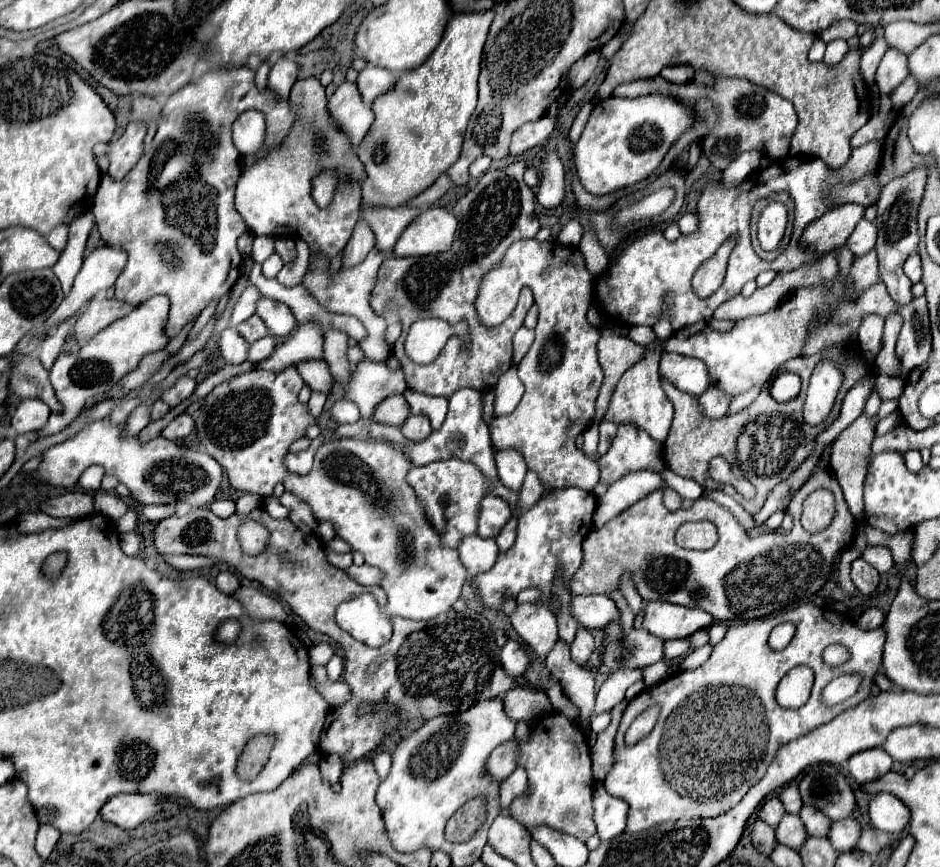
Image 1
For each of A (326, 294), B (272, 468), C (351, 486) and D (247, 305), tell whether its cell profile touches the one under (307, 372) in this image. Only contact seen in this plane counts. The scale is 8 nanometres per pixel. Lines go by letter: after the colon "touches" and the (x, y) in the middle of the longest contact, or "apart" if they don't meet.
A: apart
B: touches (300, 374)
C: apart
D: apart

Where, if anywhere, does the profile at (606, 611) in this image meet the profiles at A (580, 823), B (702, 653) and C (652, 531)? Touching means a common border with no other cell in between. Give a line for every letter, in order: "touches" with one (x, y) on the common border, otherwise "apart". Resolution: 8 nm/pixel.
A: apart
B: apart
C: touches (590, 594)

